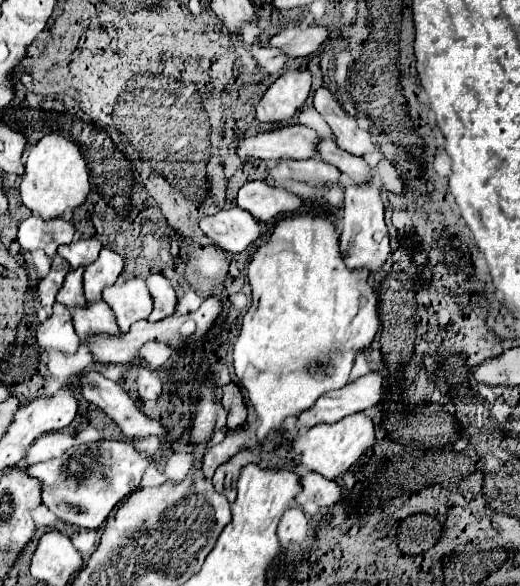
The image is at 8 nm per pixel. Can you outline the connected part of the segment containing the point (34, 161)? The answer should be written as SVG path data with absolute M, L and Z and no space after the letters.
M47 133L27 153L25 175L21 177L19 195L23 205L43 219L63 217L67 211L75 211L77 207L81 207L89 195L89 175L85 159L77 145L57 133Z

